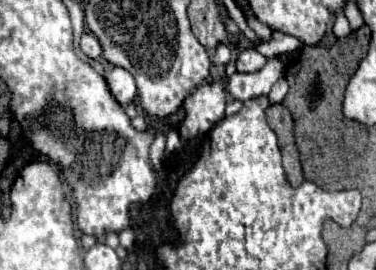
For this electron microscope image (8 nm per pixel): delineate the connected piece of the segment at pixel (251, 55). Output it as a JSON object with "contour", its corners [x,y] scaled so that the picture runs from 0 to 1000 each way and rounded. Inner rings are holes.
{"contour":[[[654,181],[633,204],[628,219],[628,256],[644,270],[676,270],[686,256],[697,256],[707,233],[707,211],[691,204],[681,181]]]}

